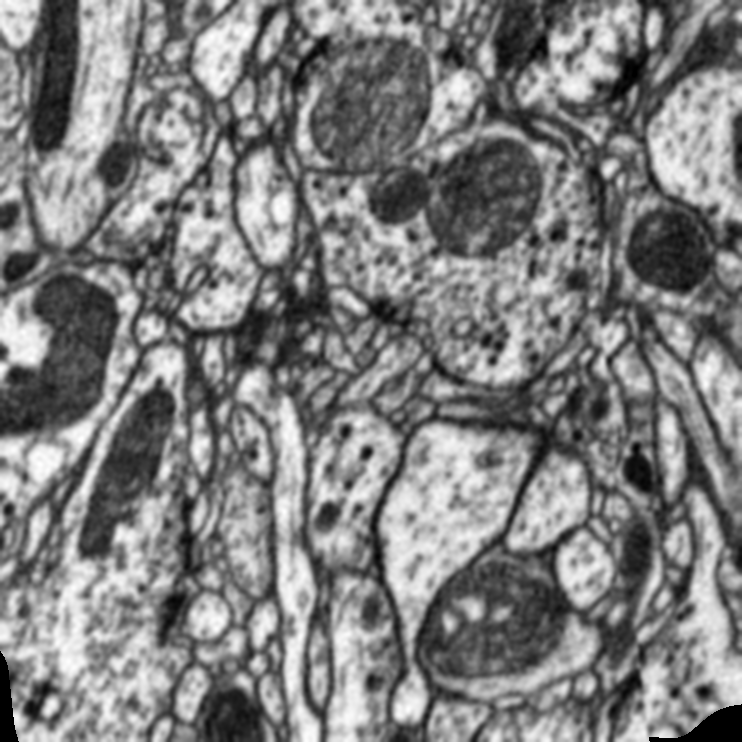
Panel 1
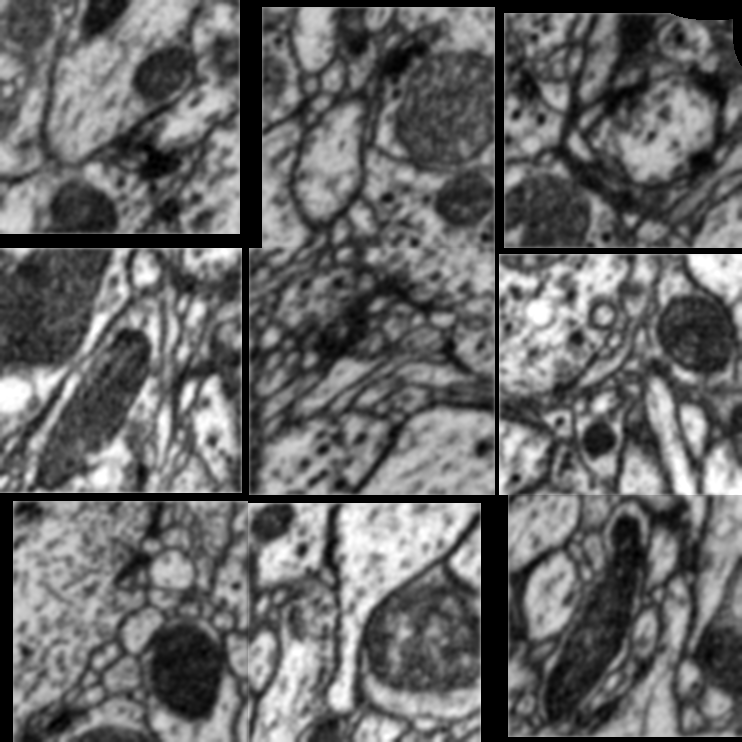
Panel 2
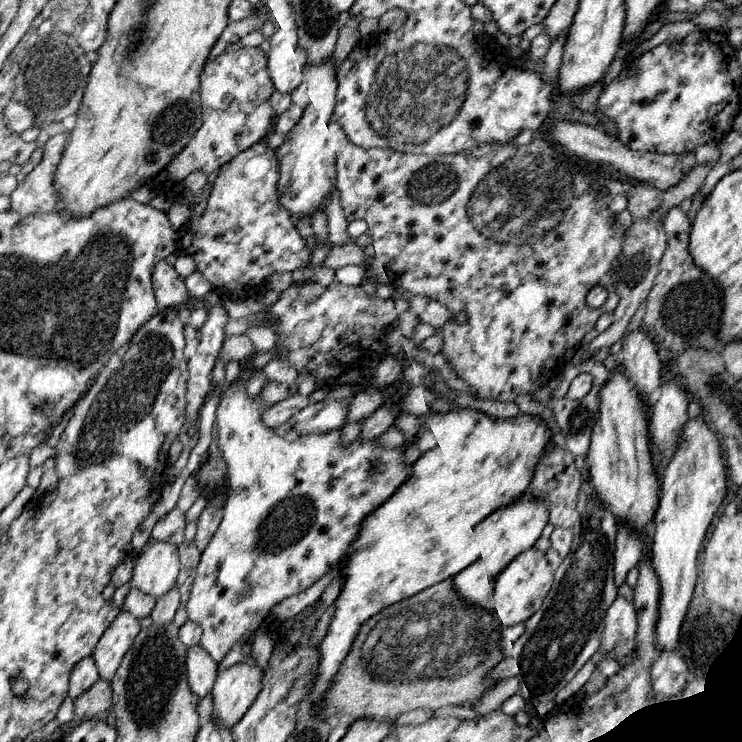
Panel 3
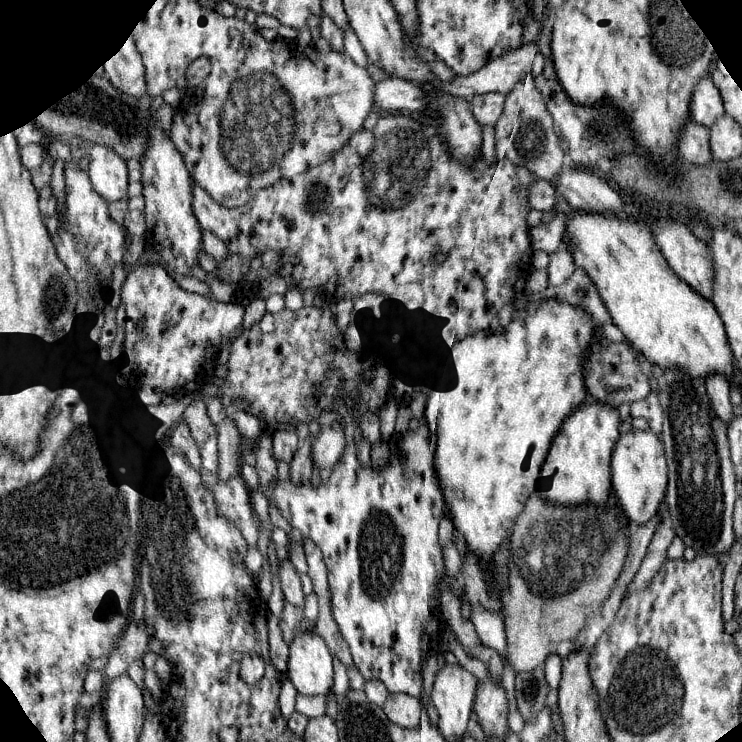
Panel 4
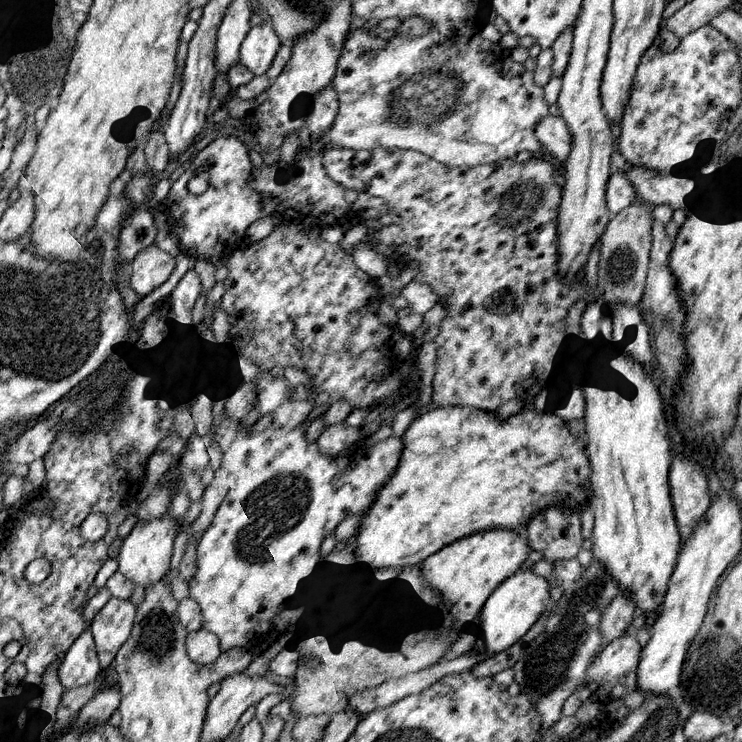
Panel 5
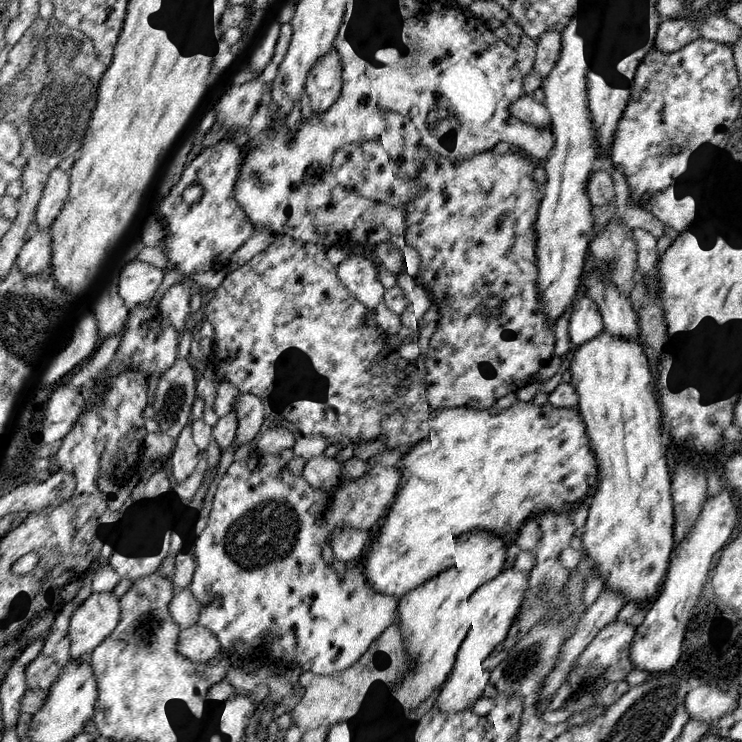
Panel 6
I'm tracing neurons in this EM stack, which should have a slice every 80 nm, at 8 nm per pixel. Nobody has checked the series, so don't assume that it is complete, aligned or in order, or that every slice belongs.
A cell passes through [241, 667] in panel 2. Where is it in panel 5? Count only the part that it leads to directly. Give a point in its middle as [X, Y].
[203, 645]

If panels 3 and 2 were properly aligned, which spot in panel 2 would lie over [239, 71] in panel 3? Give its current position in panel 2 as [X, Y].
[234, 28]

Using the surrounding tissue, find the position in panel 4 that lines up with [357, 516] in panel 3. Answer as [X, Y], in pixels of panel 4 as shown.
[417, 496]

